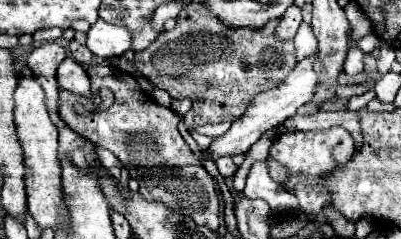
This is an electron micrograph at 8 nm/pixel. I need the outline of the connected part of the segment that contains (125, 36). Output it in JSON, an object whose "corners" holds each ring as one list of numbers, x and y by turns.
{"corners":[[98,20,94,26,90,26,86,36,86,46,90,52,102,58,122,56,132,48,132,30,126,26,106,24,104,20]]}

